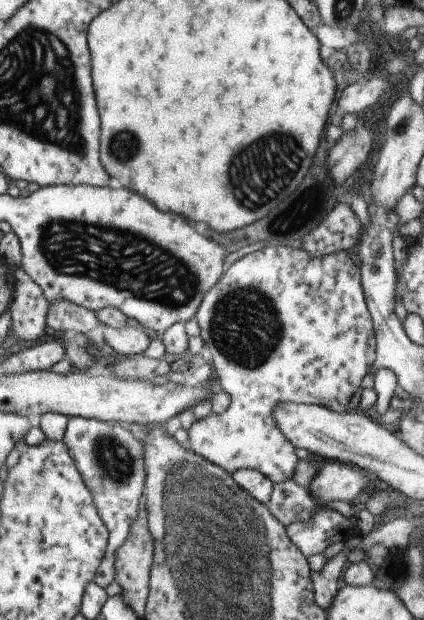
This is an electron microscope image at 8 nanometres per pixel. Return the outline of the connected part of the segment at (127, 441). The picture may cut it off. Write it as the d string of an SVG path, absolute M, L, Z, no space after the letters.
M79 416L68 418L65 432L60 439L70 451L81 480L89 487L97 516L101 517L101 522L107 529L107 546L92 580L102 589L113 582L115 572L113 560L116 549L129 536L129 526L137 518L137 508L141 504L145 482L141 439L129 431L125 423L105 422Z

